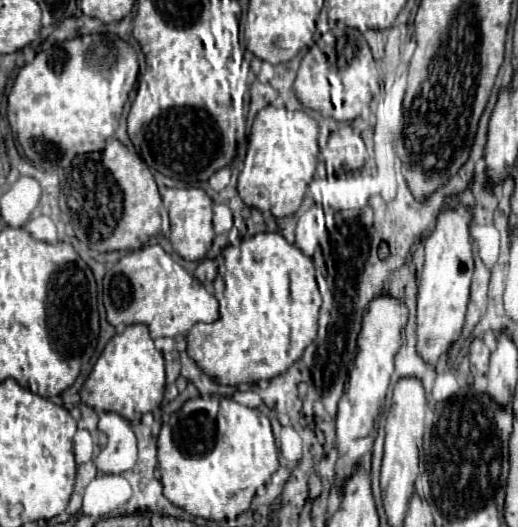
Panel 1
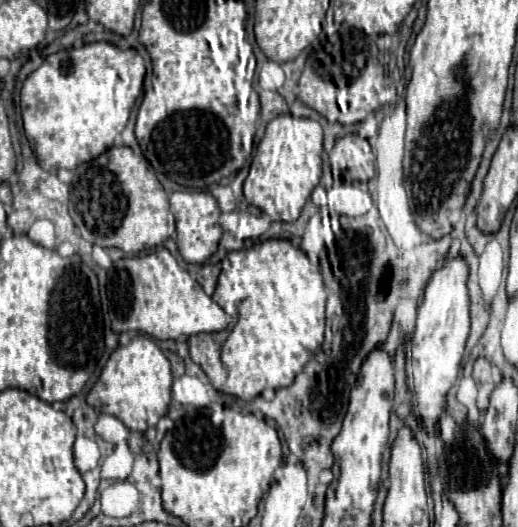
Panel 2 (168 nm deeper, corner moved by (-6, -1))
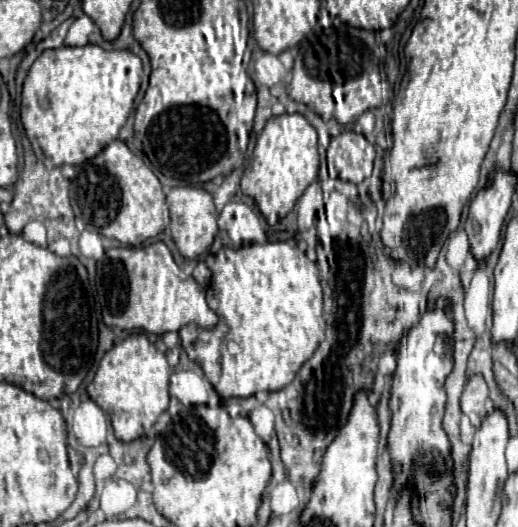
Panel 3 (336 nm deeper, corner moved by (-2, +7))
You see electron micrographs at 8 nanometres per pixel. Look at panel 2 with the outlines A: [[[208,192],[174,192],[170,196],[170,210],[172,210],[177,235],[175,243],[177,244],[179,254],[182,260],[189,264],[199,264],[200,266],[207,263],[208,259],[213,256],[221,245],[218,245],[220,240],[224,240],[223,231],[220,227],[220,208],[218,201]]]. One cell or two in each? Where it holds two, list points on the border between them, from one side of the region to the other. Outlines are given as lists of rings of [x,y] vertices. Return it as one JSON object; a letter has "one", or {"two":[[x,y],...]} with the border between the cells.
{"A":"one"}

